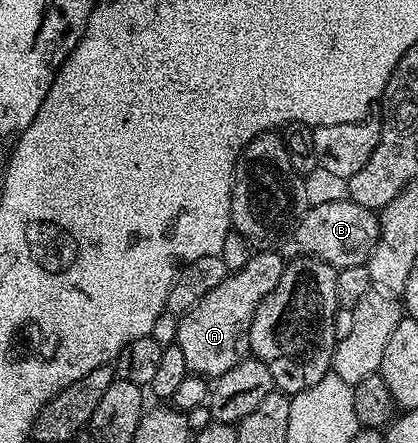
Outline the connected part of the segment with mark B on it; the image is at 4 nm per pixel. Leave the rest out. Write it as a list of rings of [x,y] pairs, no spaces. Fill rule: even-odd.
[[[351,201],[310,205],[303,217],[297,221],[295,229],[290,230],[284,239],[284,253],[289,256],[316,256],[327,264],[337,267],[338,270],[352,266],[364,266],[369,261],[371,252],[381,235],[381,224],[378,215],[372,210],[363,208]]]

